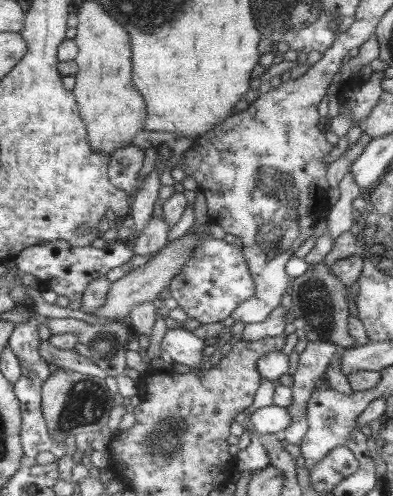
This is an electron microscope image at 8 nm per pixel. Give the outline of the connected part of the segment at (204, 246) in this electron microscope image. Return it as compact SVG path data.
M222 239L201 240L191 252L189 261L170 280L170 304L177 305L188 318L200 324L224 323L240 303L254 295L255 282L242 255L241 247L228 245Z

